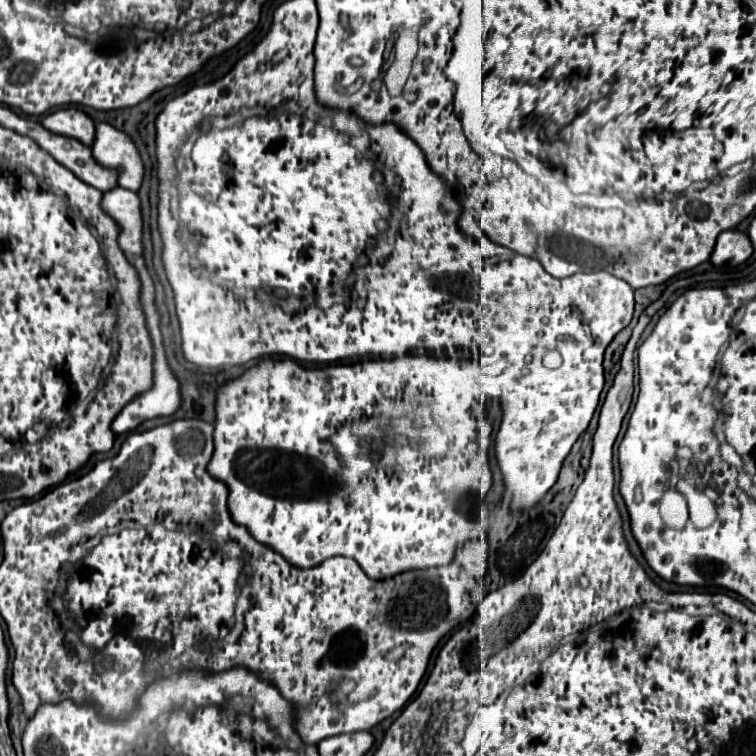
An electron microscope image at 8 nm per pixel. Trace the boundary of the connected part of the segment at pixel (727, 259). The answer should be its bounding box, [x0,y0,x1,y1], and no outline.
[709,230,753,266]

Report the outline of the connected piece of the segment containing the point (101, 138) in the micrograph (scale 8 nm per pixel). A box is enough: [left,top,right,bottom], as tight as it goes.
[91,124,143,190]

